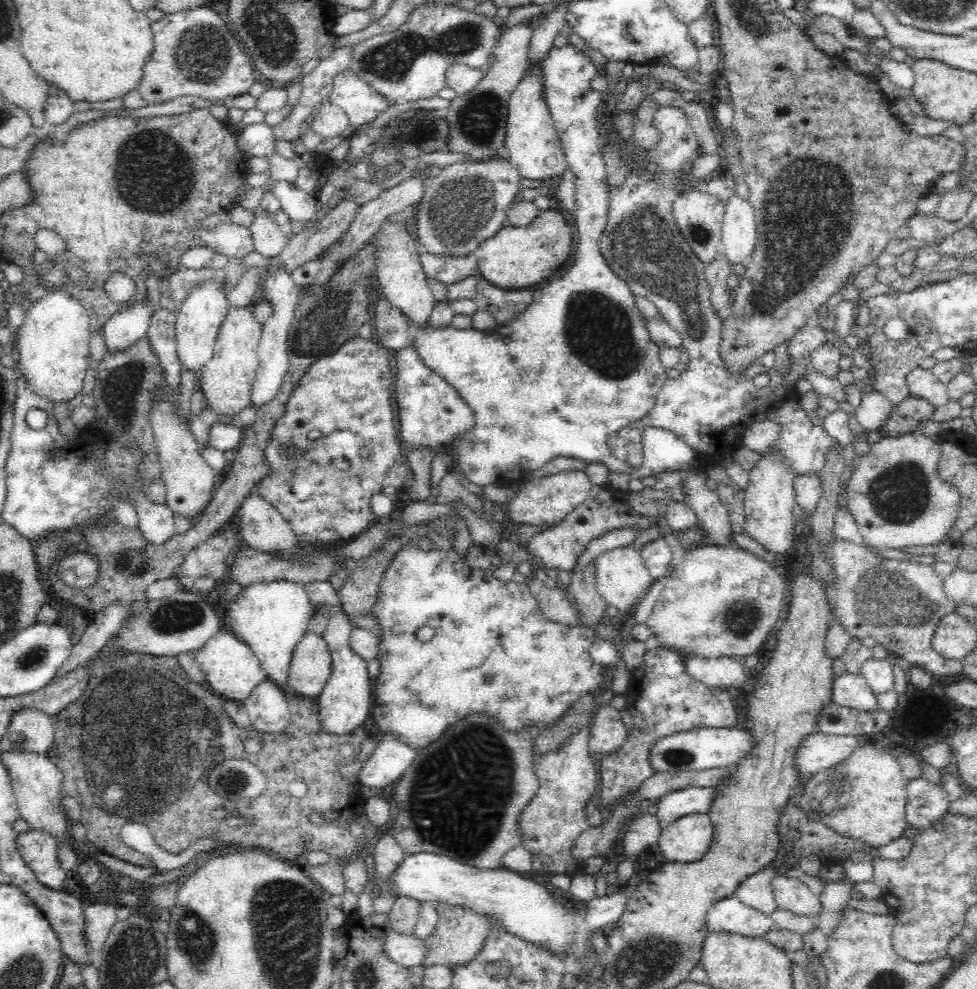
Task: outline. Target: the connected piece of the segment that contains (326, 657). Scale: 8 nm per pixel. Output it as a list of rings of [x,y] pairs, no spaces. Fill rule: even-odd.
[[[307,631],[292,652],[287,690],[316,700],[332,672],[330,651],[322,636]]]

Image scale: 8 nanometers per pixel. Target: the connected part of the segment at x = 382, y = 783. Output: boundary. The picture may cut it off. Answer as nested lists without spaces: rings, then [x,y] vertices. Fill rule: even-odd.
[[[385,732],[370,758],[360,768],[358,782],[370,788],[384,788],[388,784],[396,783],[414,758],[416,758],[414,747]]]

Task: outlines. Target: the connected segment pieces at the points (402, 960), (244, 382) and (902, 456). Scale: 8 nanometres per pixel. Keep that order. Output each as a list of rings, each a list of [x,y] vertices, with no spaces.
[[[392,930],[386,932],[384,946],[390,960],[406,968],[422,965],[428,952],[424,939]]]
[[[228,302],[220,332],[213,346],[214,356],[197,374],[197,386],[216,412],[234,416],[251,403],[252,385],[259,367],[258,347],[262,327],[254,318],[252,305],[236,307]]]
[[[920,431],[880,438],[859,460],[851,472],[847,486],[847,508],[866,544],[874,549],[902,549],[903,547],[936,545],[944,542],[959,513],[959,490],[938,472],[941,444]]]

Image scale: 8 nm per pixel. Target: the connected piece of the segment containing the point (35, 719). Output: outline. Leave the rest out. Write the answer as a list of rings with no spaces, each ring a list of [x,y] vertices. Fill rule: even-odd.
[[[22,706],[14,710],[10,724],[1,736],[2,750],[29,750],[45,754],[54,740],[52,717],[37,708]]]

